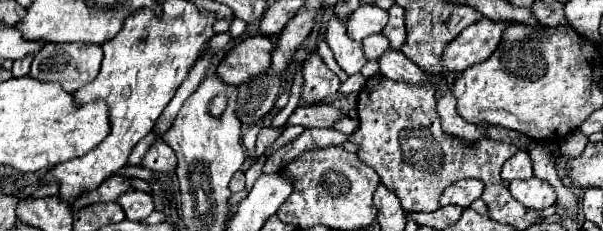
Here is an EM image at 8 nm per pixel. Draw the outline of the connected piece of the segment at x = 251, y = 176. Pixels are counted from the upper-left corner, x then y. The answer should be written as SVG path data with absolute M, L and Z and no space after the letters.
M256 162L254 163L249 170L245 172L246 177L246 186L245 190L248 192L252 189L252 186L257 178L263 173L263 163Z

